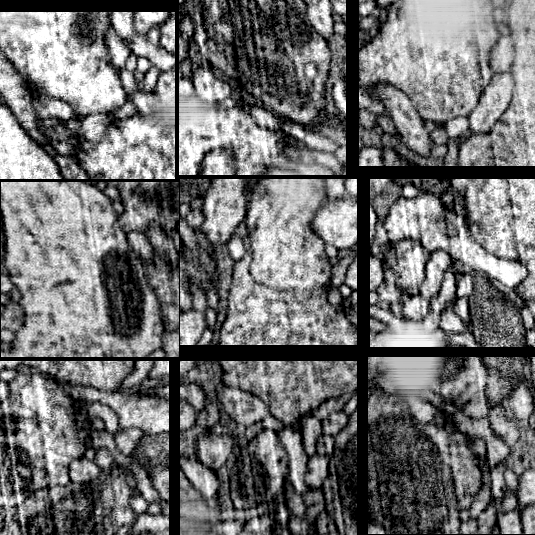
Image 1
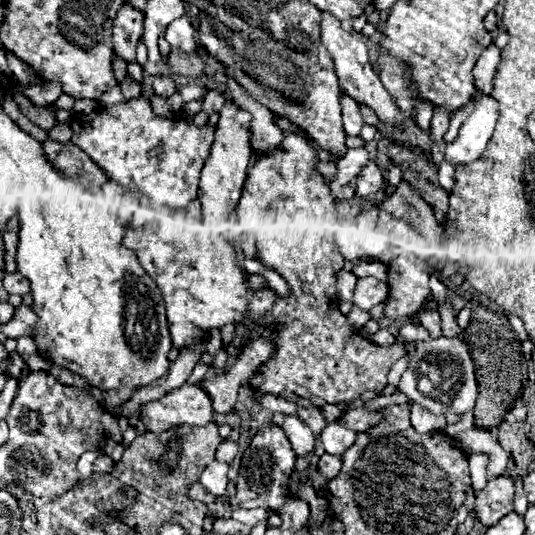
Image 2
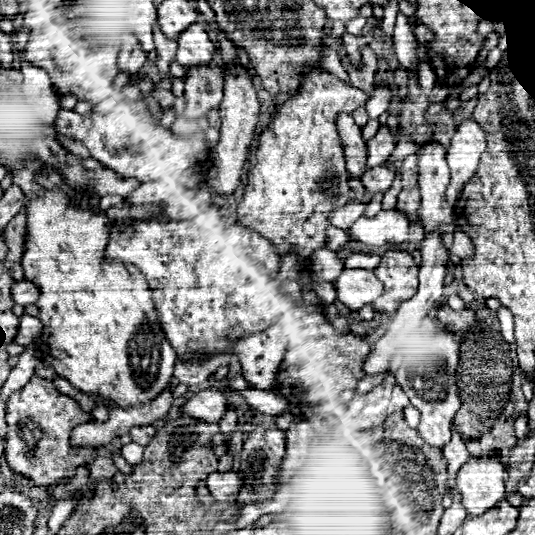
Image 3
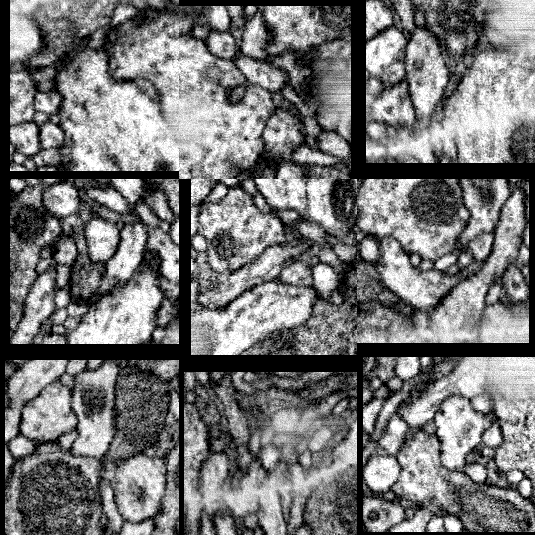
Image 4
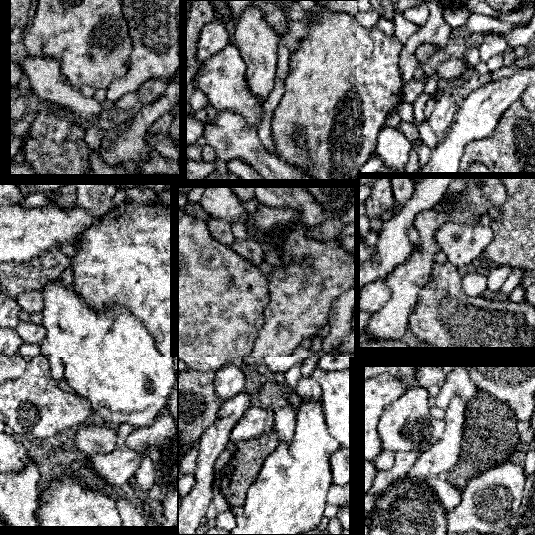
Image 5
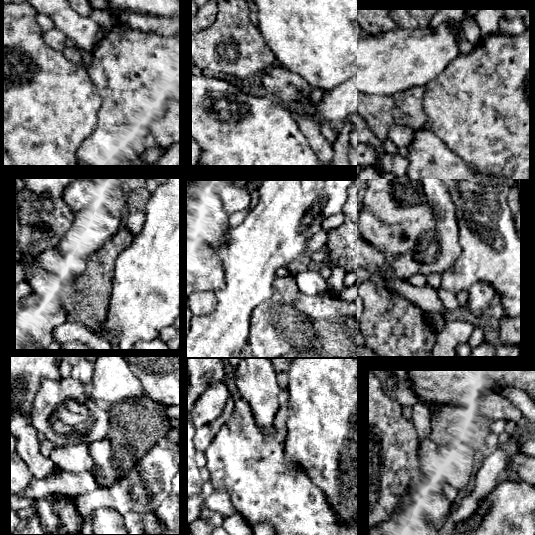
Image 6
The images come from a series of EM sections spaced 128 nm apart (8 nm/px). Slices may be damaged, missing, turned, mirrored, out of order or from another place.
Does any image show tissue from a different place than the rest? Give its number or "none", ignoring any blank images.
none

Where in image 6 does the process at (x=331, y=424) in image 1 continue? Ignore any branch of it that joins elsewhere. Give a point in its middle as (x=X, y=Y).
(x=54, y=393)

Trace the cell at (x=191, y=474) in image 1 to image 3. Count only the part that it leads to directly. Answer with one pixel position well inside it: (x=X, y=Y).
(x=224, y=486)

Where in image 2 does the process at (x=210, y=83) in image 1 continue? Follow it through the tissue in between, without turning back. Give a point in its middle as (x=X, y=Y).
(x=214, y=100)

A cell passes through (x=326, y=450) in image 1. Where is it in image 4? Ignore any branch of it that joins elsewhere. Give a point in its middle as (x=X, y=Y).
(x=22, y=447)

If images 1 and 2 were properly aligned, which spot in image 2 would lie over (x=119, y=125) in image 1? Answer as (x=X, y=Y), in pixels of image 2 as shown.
(x=115, y=112)

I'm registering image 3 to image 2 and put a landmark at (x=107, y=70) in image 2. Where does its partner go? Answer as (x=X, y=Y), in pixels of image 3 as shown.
(x=107, y=67)

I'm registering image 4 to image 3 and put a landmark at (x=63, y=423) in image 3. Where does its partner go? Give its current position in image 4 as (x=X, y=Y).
(x=257, y=234)

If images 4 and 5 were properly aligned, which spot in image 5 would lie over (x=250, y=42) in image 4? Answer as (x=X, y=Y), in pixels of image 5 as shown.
(x=246, y=225)

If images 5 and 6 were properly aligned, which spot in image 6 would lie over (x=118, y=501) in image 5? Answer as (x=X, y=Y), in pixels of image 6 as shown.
(x=309, y=145)

